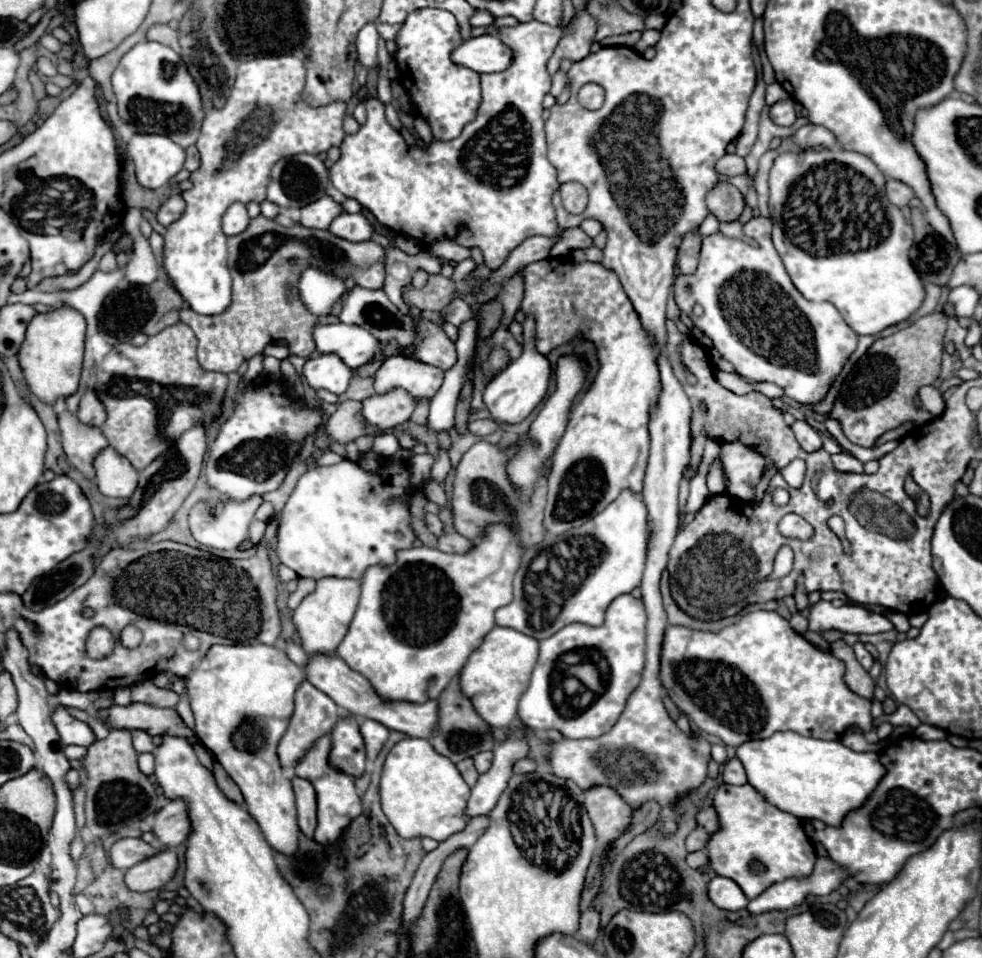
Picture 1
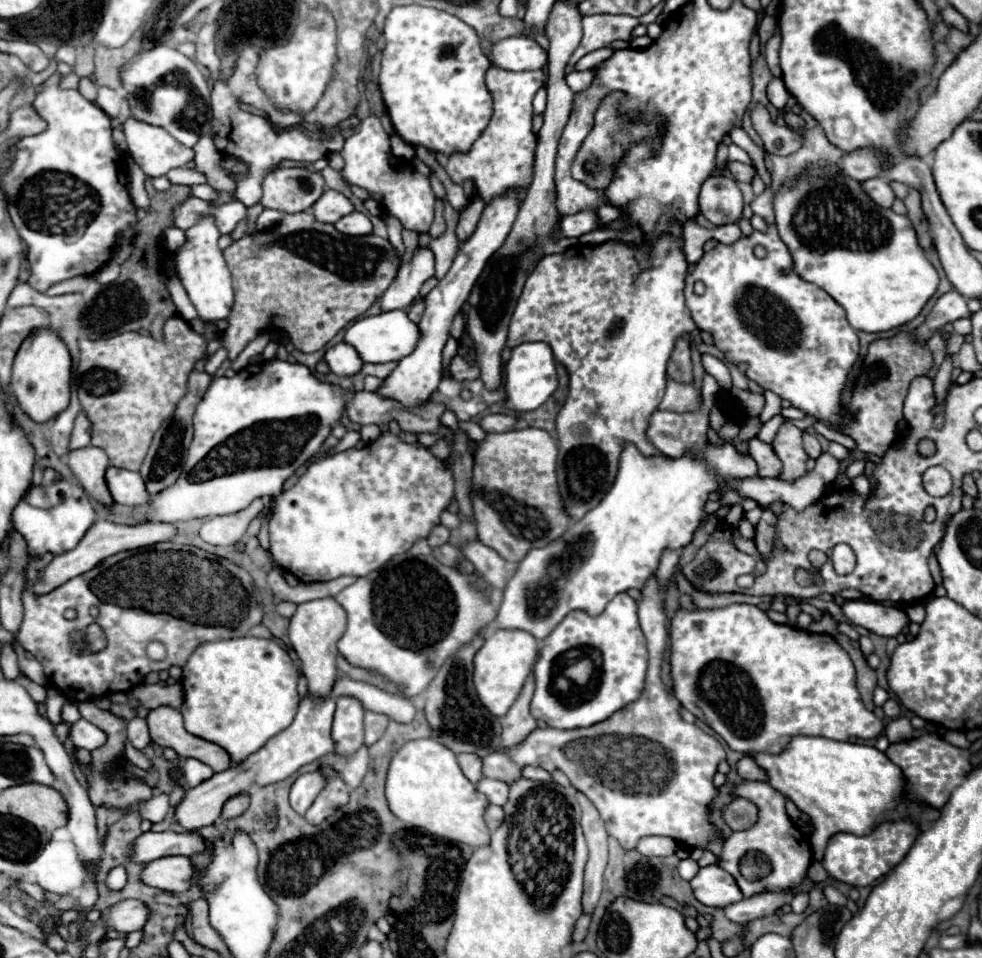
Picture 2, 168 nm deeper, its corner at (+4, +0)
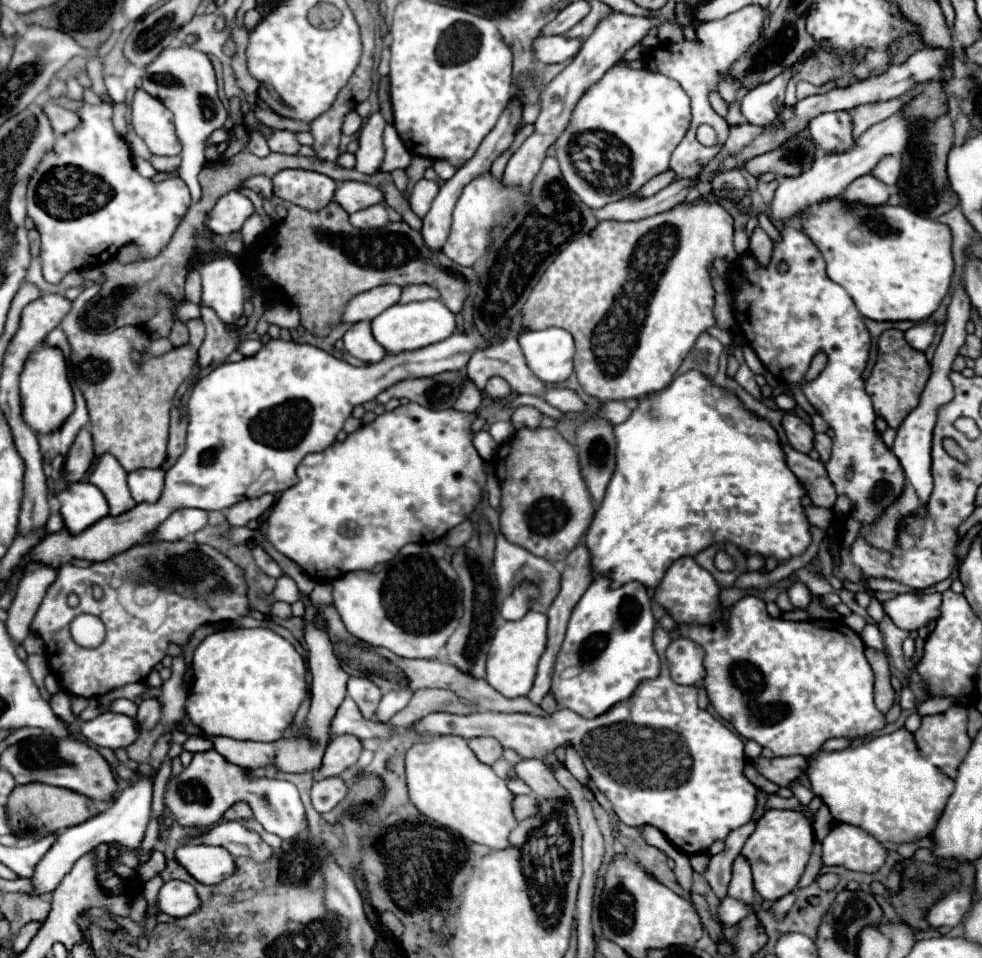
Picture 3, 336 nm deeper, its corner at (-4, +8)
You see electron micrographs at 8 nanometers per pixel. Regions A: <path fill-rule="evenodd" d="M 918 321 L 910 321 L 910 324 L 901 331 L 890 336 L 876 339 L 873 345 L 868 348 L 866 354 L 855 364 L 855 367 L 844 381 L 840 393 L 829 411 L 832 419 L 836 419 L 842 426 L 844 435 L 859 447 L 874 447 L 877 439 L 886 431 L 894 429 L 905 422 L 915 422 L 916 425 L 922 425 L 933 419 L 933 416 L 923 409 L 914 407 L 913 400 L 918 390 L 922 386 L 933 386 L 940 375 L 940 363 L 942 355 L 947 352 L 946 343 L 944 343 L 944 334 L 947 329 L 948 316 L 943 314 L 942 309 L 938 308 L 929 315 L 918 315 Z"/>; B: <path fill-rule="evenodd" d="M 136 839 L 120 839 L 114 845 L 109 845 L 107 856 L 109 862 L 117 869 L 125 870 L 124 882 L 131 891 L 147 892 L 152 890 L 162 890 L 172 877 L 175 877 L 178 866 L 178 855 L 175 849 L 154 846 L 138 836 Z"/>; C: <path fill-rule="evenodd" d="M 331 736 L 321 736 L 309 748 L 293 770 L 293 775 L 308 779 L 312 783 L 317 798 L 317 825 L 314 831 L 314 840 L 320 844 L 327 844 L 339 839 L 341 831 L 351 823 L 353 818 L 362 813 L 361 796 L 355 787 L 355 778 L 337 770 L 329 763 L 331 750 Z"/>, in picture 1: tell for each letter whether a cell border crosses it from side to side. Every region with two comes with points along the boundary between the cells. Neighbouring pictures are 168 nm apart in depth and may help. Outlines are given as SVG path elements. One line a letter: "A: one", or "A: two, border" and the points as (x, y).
A: one
B: two, border (162, 848), (155, 854), (149, 855), (125, 870)
C: one

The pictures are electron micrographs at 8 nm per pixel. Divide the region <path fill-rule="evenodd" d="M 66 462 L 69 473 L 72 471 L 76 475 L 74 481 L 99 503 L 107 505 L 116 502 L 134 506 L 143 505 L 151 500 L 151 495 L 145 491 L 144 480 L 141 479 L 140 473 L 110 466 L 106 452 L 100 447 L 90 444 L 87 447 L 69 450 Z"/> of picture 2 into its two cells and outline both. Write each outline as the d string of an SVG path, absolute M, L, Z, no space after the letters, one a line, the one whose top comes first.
M90 444L69 450L66 462L69 473L72 471L76 475L74 481L82 486L89 496L104 505L113 502L105 483L105 472L110 463L103 449Z
M109 466L105 472L105 483L113 502L121 505L143 505L151 500L137 471Z

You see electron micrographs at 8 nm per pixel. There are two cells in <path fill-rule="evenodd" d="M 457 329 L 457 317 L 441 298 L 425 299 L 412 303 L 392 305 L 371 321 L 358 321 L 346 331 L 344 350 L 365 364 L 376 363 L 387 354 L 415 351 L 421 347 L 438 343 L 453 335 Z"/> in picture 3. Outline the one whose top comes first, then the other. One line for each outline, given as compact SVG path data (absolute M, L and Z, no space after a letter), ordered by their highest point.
M439 297L406 304L396 303L375 319L371 319L371 328L374 339L384 347L387 354L396 354L402 351L415 351L450 337L456 332L457 317Z
M358 321L352 324L344 337L344 350L365 364L384 359L387 352L372 335L371 321Z

